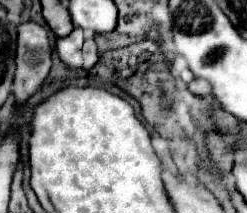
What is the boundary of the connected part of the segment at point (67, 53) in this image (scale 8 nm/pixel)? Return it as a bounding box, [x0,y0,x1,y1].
[56,28,84,68]

